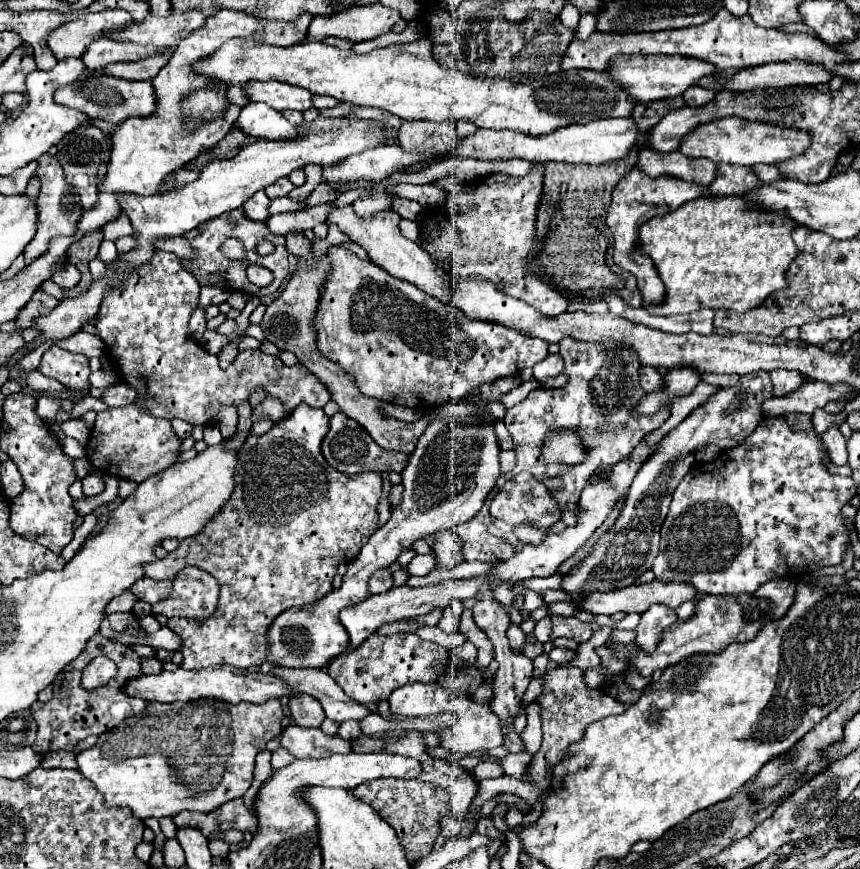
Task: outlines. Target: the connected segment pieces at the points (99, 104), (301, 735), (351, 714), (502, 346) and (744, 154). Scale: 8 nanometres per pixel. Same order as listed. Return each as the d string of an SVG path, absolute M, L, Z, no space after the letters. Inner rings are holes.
M82 74L76 82L56 88L54 102L60 106L76 108L76 110L88 114L90 118L100 118L110 124L120 124L122 120L126 120L130 116L150 116L156 108L154 88L150 82L130 82L130 80L102 76L102 74L94 74L94 76Z
M296 724L282 730L280 744L296 758L328 758L352 750L350 742L340 736L328 736L320 728L302 728Z
M276 666L272 674L284 680L290 688L316 696L322 702L325 715L336 722L362 720L370 714L368 708L348 698L324 670L290 670L290 668L286 670Z
M332 246L328 248L328 256L332 260L332 272L324 284L314 318L318 348L346 374L354 376L360 392L366 396L410 408L418 404L442 404L463 398L484 382L494 382L500 376L520 372L524 366L532 368L548 356L546 340L522 336L516 330L494 322L470 320L458 306L444 304L414 288L414 284L392 278L386 270L374 266L370 260L360 260L350 250Z
M736 116L714 120L710 124L702 124L702 128L690 132L686 140L682 140L680 152L690 158L708 158L726 164L738 164L738 166L754 166L754 164L778 164L784 160L790 160L798 154L804 154L812 142L812 136L808 130L798 128L784 128L764 122L748 122Z

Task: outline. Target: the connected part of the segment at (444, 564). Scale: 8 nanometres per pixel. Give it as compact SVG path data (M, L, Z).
M442 530L434 534L432 554L436 558L436 568L452 570L464 562L462 538L454 530Z

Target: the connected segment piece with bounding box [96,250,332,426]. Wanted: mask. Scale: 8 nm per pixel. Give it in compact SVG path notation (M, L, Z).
M156 250L154 256L146 264L142 264L140 268L134 268L130 276L120 278L118 284L110 288L110 292L106 292L102 300L102 306L98 312L98 324L96 324L100 338L104 340L108 354L114 358L116 370L122 374L124 382L130 384L138 392L136 402L146 406L150 414L158 418L166 418L166 420L180 418L184 422L190 422L192 426L218 424L220 406L226 406L226 404L238 406L242 400L250 398L250 392L254 392L254 388L264 388L268 396L274 396L280 402L284 402L286 410L292 410L306 402L308 404L320 402L320 408L324 408L326 402L332 400L328 388L306 366L302 364L284 366L278 356L268 356L260 350L240 352L234 364L222 370L218 366L218 356L210 354L198 342L188 338L188 320L198 306L198 296L200 296L200 286L194 280L194 276L182 268L178 256Z

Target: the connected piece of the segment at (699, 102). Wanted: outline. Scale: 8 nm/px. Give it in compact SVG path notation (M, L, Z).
M694 86L694 88L688 88L688 90L684 92L682 98L684 98L686 106L694 106L694 108L698 108L698 106L704 106L704 104L708 104L710 100L714 100L714 96L716 96L714 90L706 90L706 88Z

